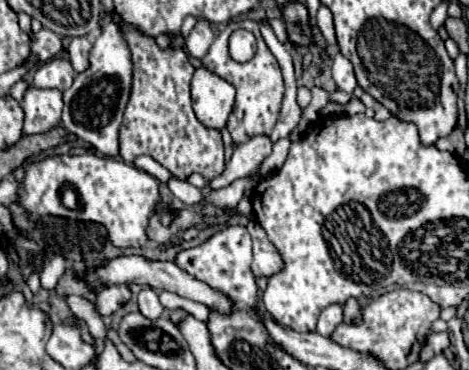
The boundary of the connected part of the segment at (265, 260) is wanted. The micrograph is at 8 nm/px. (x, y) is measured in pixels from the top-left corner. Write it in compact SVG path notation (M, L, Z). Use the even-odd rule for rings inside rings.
M249 222L247 230L253 238L253 264L251 270L255 276L273 276L277 270L281 270L281 256L277 248L269 242L265 230L257 222Z

